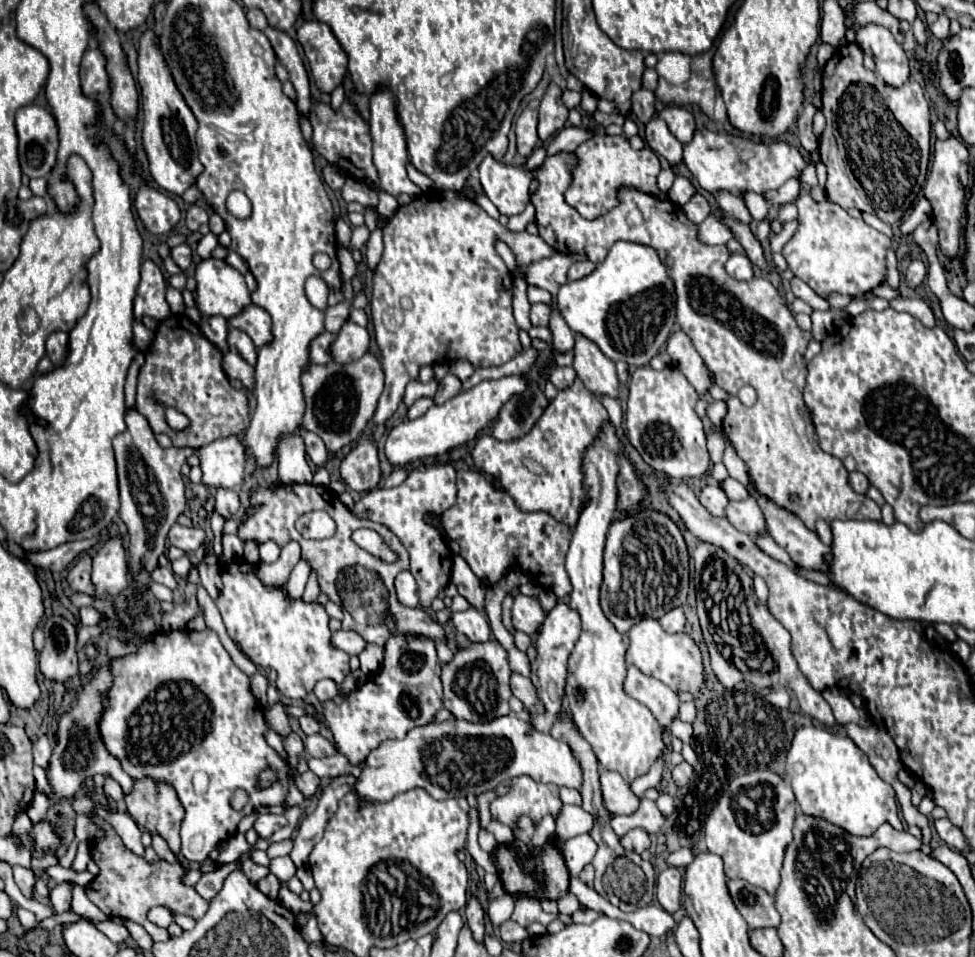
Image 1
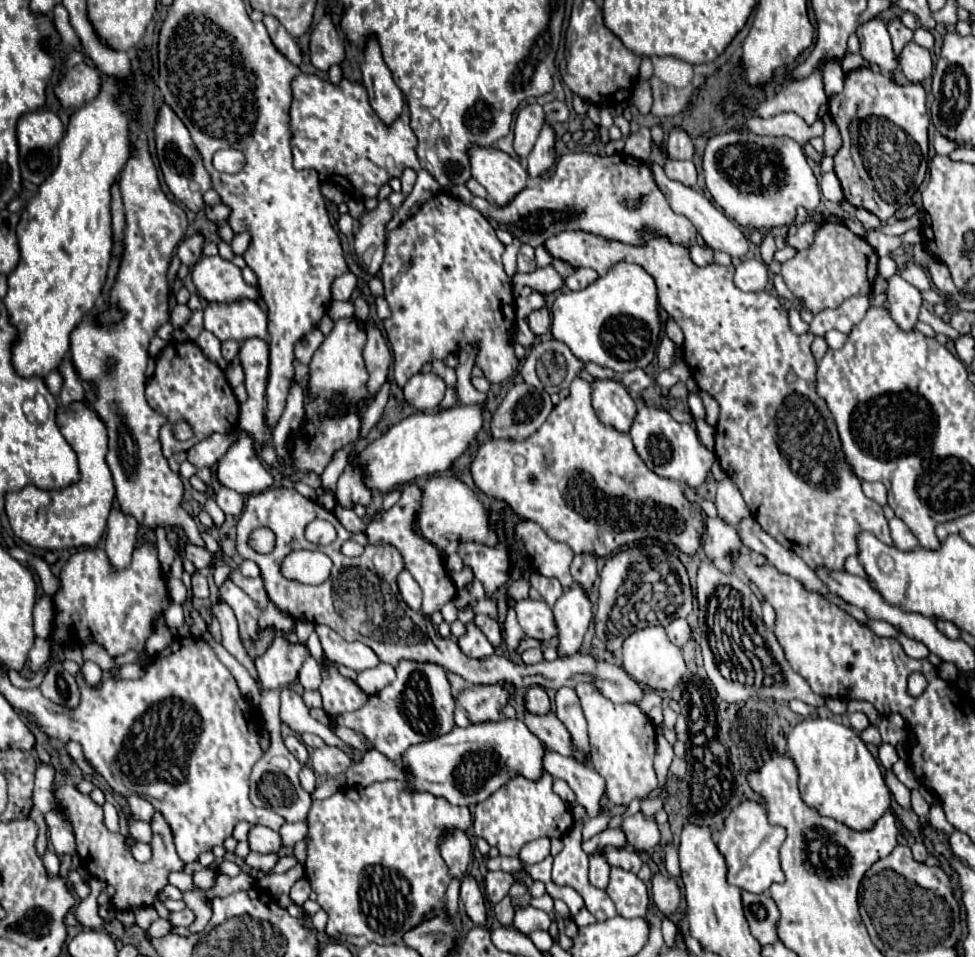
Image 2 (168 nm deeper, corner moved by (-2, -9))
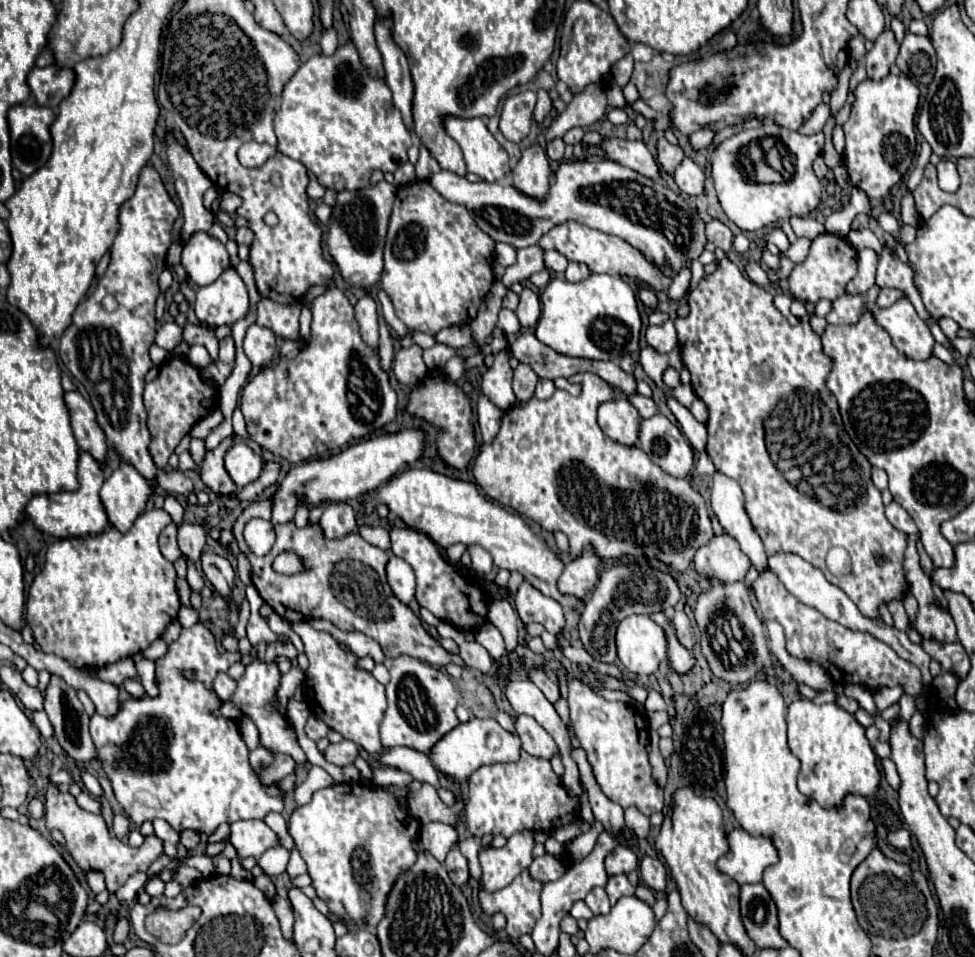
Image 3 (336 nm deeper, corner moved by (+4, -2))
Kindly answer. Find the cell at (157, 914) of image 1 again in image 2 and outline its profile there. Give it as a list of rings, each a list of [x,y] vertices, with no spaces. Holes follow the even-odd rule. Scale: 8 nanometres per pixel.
[[[143,907],[135,917],[137,917],[137,923],[139,923],[143,929],[147,929],[147,927],[151,925],[151,921],[155,921],[159,915],[157,915],[157,911],[155,911],[153,907]]]

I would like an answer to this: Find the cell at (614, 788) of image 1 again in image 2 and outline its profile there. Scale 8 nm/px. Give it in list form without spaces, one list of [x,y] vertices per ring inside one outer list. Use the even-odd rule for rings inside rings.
[[[545,747],[543,769],[549,771],[555,779],[569,783],[577,795],[577,801],[587,809],[589,817],[599,815],[599,801],[605,793],[605,781],[593,767],[585,767],[573,757],[563,757]]]

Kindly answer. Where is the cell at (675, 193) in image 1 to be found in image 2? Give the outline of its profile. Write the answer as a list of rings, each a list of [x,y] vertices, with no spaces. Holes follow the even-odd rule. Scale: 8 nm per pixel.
[[[647,163],[647,165],[651,167],[651,173],[653,173],[653,177],[655,177],[655,183],[657,183],[657,187],[663,191],[663,195],[665,195],[665,199],[669,201],[671,209],[673,209],[675,213],[685,215],[685,217],[695,225],[697,233],[705,239],[705,243],[707,243],[713,251],[725,251],[725,253],[729,253],[729,255],[747,255],[749,241],[745,239],[745,235],[741,233],[741,229],[739,229],[731,219],[727,219],[727,217],[723,215],[723,211],[719,211],[705,195],[697,193],[695,189],[685,187],[683,183],[671,181],[671,179],[665,175],[665,171],[663,171],[661,165],[657,165],[657,163]]]

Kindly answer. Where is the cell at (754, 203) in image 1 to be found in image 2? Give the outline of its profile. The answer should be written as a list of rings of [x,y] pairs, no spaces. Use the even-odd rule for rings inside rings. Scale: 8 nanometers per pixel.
[[[769,233],[761,243],[761,259],[769,265],[773,261],[773,255],[775,255],[775,241],[773,241],[773,235]]]

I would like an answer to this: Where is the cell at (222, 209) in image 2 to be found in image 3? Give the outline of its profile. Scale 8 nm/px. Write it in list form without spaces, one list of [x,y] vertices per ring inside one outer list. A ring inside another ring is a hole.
[[[223,192],[221,202],[219,202],[219,208],[221,208],[223,212],[233,214],[239,206],[241,206],[241,198],[239,198],[237,194],[233,194],[233,192]]]

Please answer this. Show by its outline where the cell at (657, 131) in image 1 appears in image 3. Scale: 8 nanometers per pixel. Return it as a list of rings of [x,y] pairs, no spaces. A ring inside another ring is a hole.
[[[685,158],[675,168],[673,178],[675,178],[677,186],[681,188],[681,192],[685,192],[689,196],[697,196],[703,192],[703,172],[691,158]]]

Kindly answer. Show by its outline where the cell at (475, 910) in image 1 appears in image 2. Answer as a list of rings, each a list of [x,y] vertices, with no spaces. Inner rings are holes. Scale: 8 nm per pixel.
[[[465,875],[461,881],[461,893],[459,899],[465,903],[467,915],[471,917],[471,921],[475,925],[485,923],[485,903],[483,903],[483,895],[479,891],[477,881],[471,875]]]

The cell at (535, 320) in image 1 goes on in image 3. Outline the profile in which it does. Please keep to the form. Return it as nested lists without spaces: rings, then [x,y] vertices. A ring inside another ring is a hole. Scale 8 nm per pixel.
[[[523,288],[521,292],[521,302],[517,308],[517,318],[523,328],[533,328],[541,316],[541,302],[539,296],[531,288]]]

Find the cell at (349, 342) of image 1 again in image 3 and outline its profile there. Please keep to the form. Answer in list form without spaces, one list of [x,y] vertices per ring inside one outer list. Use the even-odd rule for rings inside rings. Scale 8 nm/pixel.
[[[341,288],[327,290],[323,296],[313,300],[311,312],[311,340],[293,360],[283,358],[275,368],[265,368],[257,376],[253,376],[245,384],[241,396],[241,412],[245,416],[251,440],[293,464],[319,458],[327,452],[347,446],[353,440],[371,436],[373,432],[389,424],[397,412],[395,390],[389,386],[387,372],[379,368],[377,352],[361,340],[359,324],[345,292]]]

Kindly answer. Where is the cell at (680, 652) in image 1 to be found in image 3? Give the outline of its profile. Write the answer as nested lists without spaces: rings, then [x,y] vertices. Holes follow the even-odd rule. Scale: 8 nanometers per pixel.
[[[627,616],[617,626],[617,656],[637,676],[655,674],[667,658],[665,630],[649,616]]]

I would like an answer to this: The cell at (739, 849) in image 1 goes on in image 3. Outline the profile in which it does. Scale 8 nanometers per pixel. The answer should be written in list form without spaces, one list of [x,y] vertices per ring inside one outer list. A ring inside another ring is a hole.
[[[735,828],[727,834],[727,840],[729,852],[719,858],[717,868],[737,884],[761,882],[763,870],[779,862],[771,836],[753,836],[743,828]]]

